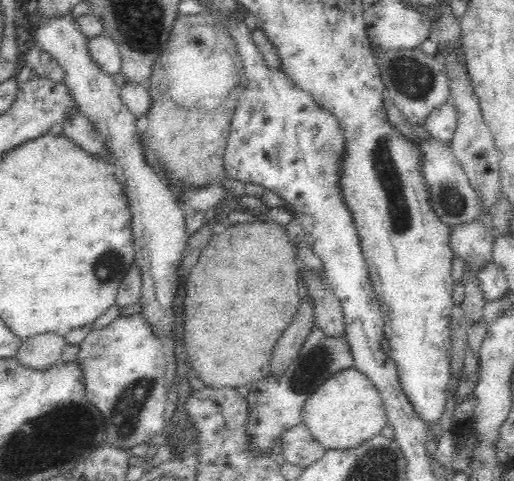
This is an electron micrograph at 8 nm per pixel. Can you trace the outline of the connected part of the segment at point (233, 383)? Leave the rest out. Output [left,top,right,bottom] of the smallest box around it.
[183,215,301,389]

